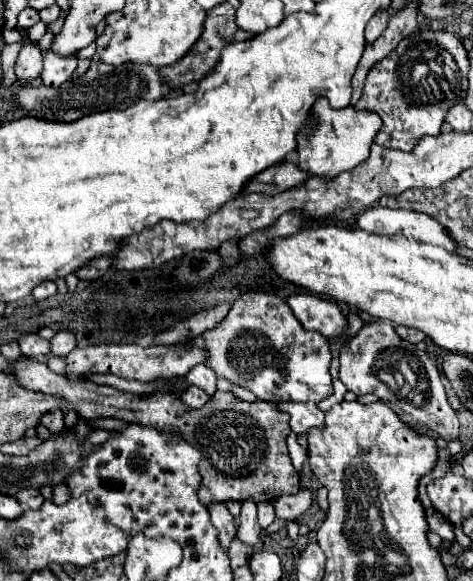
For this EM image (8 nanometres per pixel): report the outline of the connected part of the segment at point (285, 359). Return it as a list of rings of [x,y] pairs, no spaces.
[[[247,292],[235,304],[231,306],[229,314],[221,324],[217,324],[213,330],[209,330],[203,336],[203,342],[207,350],[211,352],[207,364],[217,372],[219,378],[227,378],[247,390],[251,390],[257,398],[277,402],[279,410],[287,412],[291,416],[291,430],[295,434],[303,434],[311,428],[321,428],[323,424],[323,412],[315,406],[315,401],[323,400],[322,391],[332,389],[332,377],[329,374],[329,362],[331,352],[327,340],[317,332],[303,330],[301,322],[293,316],[289,310],[289,304],[273,294],[265,292]]]

